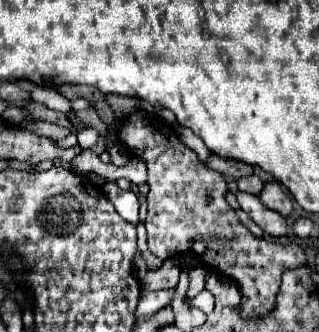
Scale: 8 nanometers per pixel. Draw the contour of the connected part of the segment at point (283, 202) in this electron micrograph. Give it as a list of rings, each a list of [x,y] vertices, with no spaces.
[[[265,182],[261,194],[259,194],[259,200],[271,208],[271,210],[277,210],[281,212],[283,216],[289,216],[293,212],[293,204],[289,200],[289,196],[283,192],[281,184],[279,182]]]

